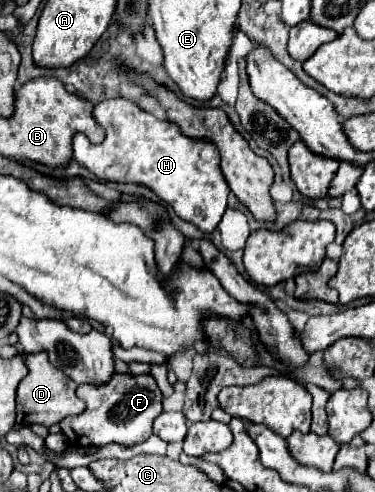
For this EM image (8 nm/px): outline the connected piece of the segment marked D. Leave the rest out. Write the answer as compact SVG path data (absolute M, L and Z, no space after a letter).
M46 351L40 353L26 353L24 363L28 367L28 375L20 381L18 385L18 395L16 395L16 423L20 427L30 427L30 425L44 425L50 427L54 423L60 423L68 415L80 415L86 409L86 403L76 395L76 383L62 375L58 367L54 367L48 361Z

